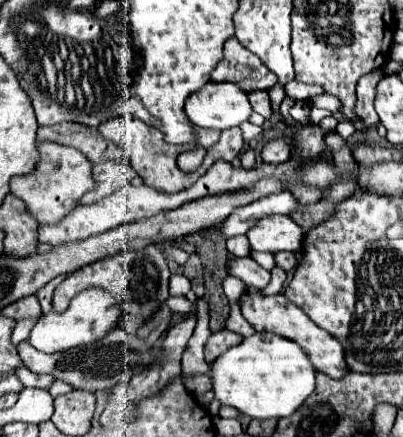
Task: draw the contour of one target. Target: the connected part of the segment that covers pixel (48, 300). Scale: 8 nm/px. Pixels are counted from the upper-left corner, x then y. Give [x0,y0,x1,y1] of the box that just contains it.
[36,276,64,314]

